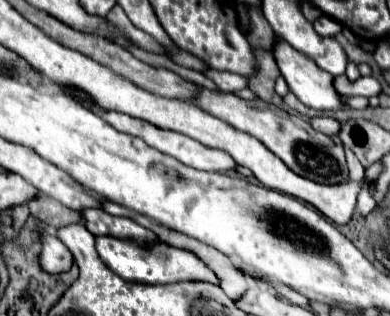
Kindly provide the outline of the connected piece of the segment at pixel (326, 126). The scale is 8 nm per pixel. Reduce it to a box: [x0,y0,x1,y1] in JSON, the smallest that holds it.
[311,117,341,137]

